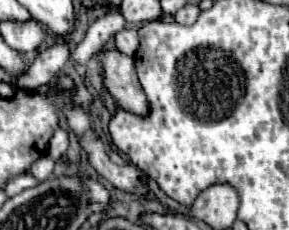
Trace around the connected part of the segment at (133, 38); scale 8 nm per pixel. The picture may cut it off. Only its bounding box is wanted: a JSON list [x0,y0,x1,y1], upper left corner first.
[114,26,140,56]

